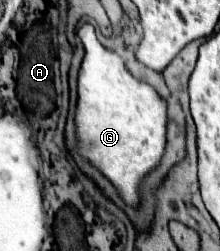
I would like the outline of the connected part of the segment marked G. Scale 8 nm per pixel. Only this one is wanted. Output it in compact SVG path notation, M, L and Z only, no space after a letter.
M84 24L78 32L86 56L78 74L78 112L76 112L76 124L78 124L78 138L80 138L80 154L94 162L108 178L110 182L122 192L126 204L136 206L138 204L138 184L142 176L154 168L164 152L164 140L166 140L166 102L154 92L154 88L146 82L136 80L124 66L122 58L110 50L106 50L98 38L96 30L90 24Z

